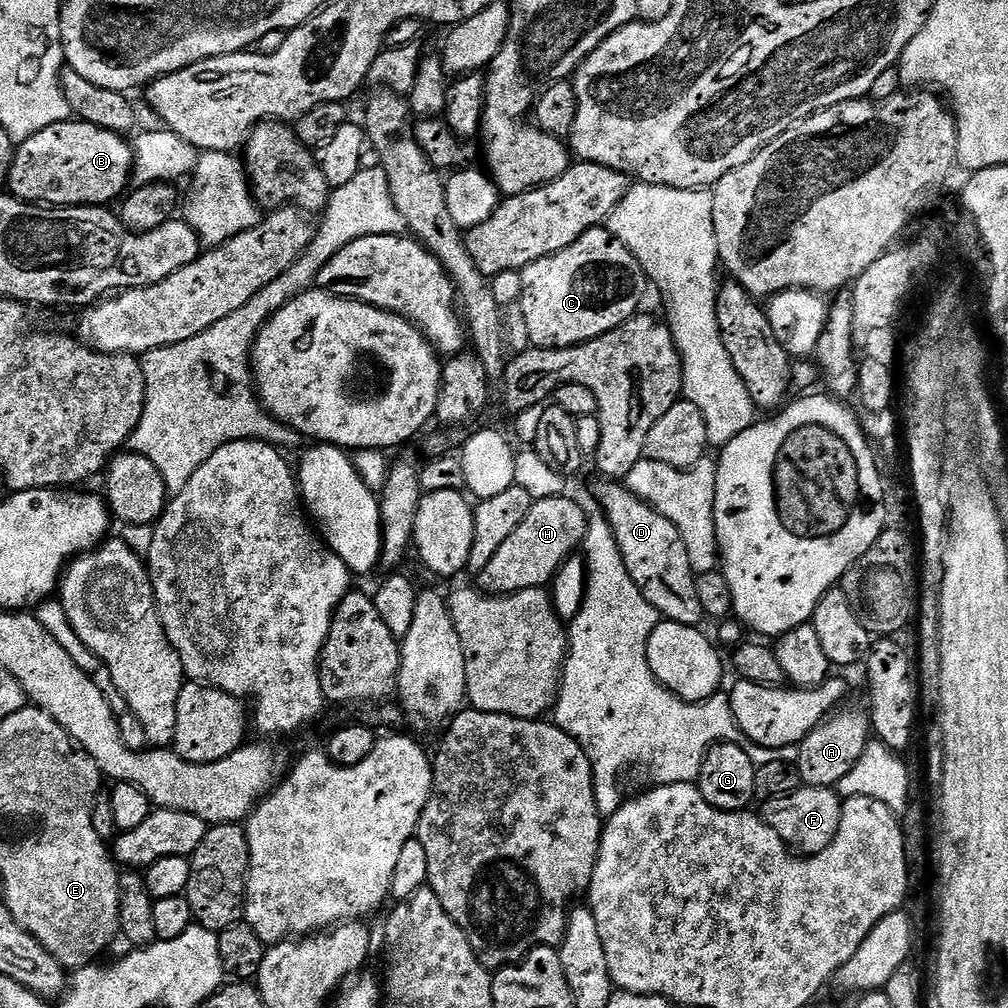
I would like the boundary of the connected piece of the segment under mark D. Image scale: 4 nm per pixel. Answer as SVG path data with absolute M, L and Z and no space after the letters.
M600 482L596 488L596 500L608 519L607 527L618 542L618 550L622 554L622 562L626 562L626 570L630 578L634 578L634 586L654 606L654 610L665 620L673 620L679 624L699 625L705 619L702 602L698 602L697 572L692 569L690 554L686 550L686 542L670 522L658 510L654 510L644 500L639 500L632 491L620 482Z

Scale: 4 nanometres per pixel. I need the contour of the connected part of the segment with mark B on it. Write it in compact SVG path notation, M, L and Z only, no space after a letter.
M75 118L66 119L54 126L46 126L46 130L38 130L38 134L19 141L8 171L7 191L18 200L39 202L44 206L111 205L111 200L119 201L125 195L134 176L134 148L128 142L116 132Z

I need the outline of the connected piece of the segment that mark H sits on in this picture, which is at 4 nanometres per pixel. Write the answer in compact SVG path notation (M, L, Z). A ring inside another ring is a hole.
M568 494L535 501L530 506L526 518L522 518L518 530L514 530L514 534L510 534L510 538L506 538L506 542L498 546L498 554L494 554L494 558L490 558L490 562L486 562L486 566L478 573L479 587L489 594L511 594L547 585L561 564L583 545L584 536L590 530L583 506L581 501L573 500Z

